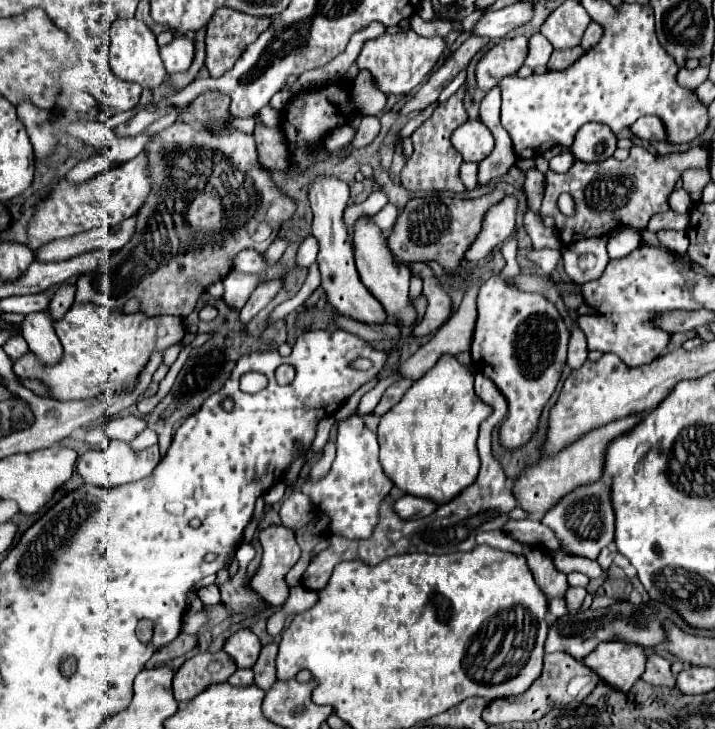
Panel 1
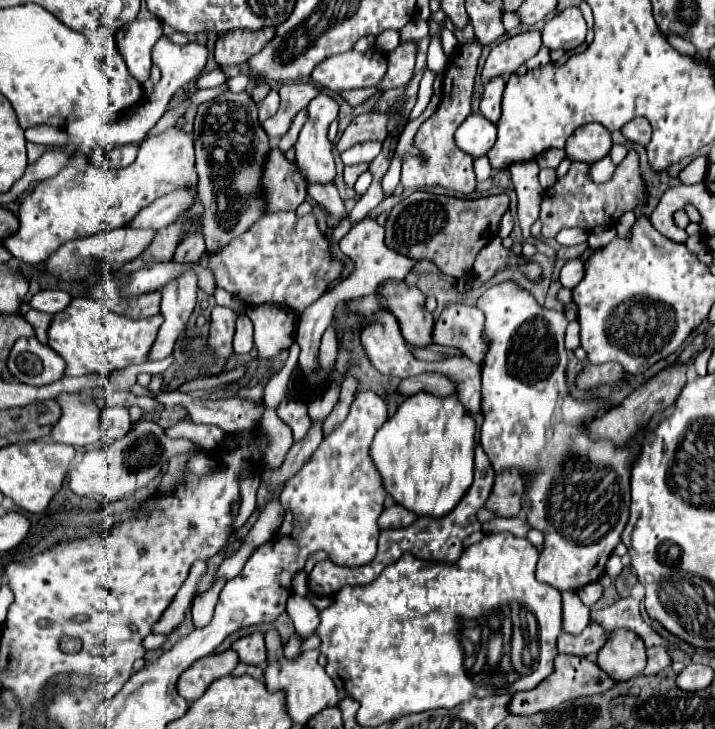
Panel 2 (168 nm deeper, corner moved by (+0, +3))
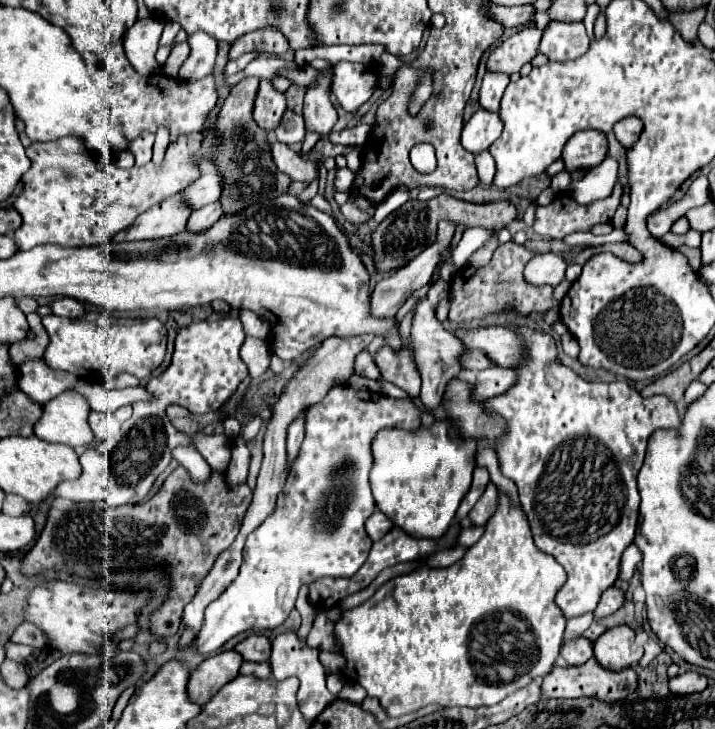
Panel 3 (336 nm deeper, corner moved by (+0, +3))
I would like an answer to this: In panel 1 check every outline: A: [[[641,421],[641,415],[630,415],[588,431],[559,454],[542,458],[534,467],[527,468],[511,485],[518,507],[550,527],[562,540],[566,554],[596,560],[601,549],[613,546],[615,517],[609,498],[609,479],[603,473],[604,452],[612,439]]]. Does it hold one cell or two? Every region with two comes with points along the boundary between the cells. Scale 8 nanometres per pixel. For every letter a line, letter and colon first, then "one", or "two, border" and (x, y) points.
A: two, border (604, 478), (575, 488), (541, 519)

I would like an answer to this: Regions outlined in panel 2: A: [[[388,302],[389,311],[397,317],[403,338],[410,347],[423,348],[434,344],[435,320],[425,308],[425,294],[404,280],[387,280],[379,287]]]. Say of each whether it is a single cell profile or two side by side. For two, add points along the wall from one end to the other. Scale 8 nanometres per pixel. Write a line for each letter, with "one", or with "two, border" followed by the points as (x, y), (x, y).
A: one

